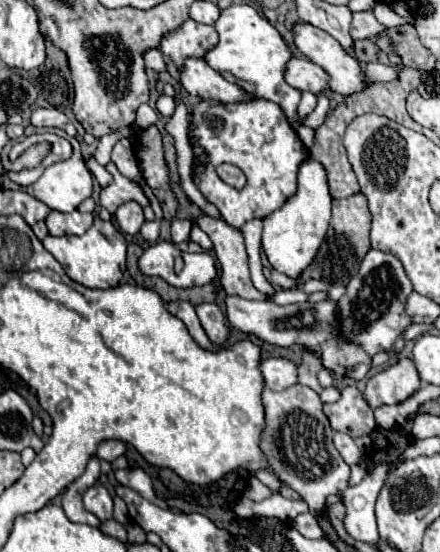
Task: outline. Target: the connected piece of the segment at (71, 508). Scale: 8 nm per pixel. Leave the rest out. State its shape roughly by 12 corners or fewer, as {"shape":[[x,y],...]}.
{"shape":[[92,457],[86,473],[62,493],[66,517],[74,523],[100,527],[82,505],[82,493],[100,477],[98,457]]}

